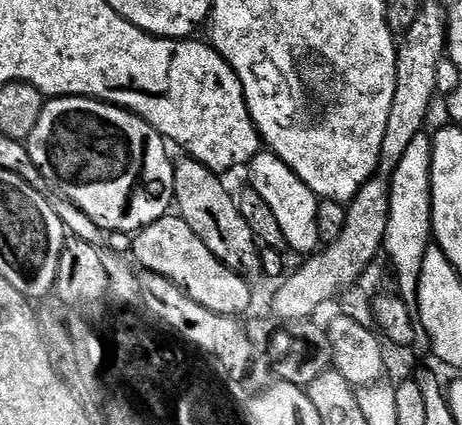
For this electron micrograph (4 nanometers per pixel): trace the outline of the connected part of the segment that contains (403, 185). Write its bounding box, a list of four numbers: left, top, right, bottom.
[382,132,432,302]

